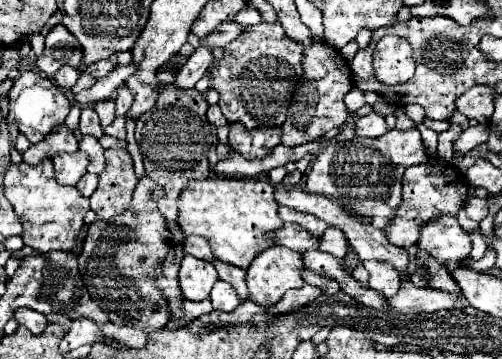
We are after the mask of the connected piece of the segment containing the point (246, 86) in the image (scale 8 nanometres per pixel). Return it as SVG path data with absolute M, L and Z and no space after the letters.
M280 22L248 26L240 38L224 48L224 58L218 60L210 72L212 84L220 94L218 106L228 122L242 122L246 128L282 126L288 104L304 72L302 58L304 48L294 40L288 40Z

